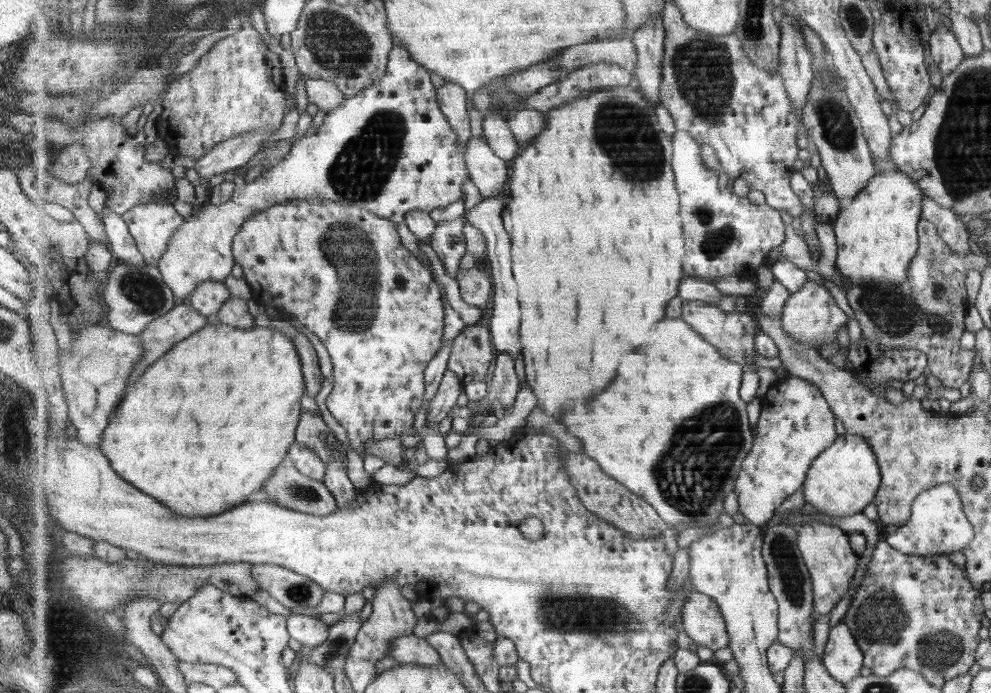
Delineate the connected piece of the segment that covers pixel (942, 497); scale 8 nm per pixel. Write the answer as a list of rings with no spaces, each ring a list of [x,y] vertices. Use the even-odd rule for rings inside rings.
[[[943,483],[924,490],[910,506],[910,518],[889,537],[891,546],[903,554],[933,556],[964,550],[975,537],[975,530],[967,520],[958,490],[951,483]]]

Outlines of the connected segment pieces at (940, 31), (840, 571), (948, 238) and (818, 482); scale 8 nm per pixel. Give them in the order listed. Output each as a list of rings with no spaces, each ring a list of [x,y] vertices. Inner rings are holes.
[[[942,24],[935,27],[930,34],[928,45],[931,58],[939,67],[942,78],[953,72],[965,57],[955,34]]]
[[[805,522],[798,527],[798,545],[811,573],[814,611],[823,616],[830,614],[841,598],[849,592],[859,566],[860,555],[851,546],[851,539],[846,530],[821,522]]]
[[[923,195],[921,218],[939,226],[939,234],[943,234],[943,242],[951,246],[957,254],[969,254],[968,231],[959,220],[959,215],[949,208],[943,208]]]
[[[846,432],[839,435],[833,445],[822,452],[811,465],[803,486],[805,502],[812,505],[817,511],[829,516],[851,516],[864,512],[864,508],[874,502],[879,485],[881,484],[878,456],[871,443],[860,434]]]

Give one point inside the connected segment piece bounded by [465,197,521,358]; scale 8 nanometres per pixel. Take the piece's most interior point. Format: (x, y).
(487, 215)

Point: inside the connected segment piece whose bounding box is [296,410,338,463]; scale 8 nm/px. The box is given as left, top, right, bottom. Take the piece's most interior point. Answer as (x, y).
(312, 431)

